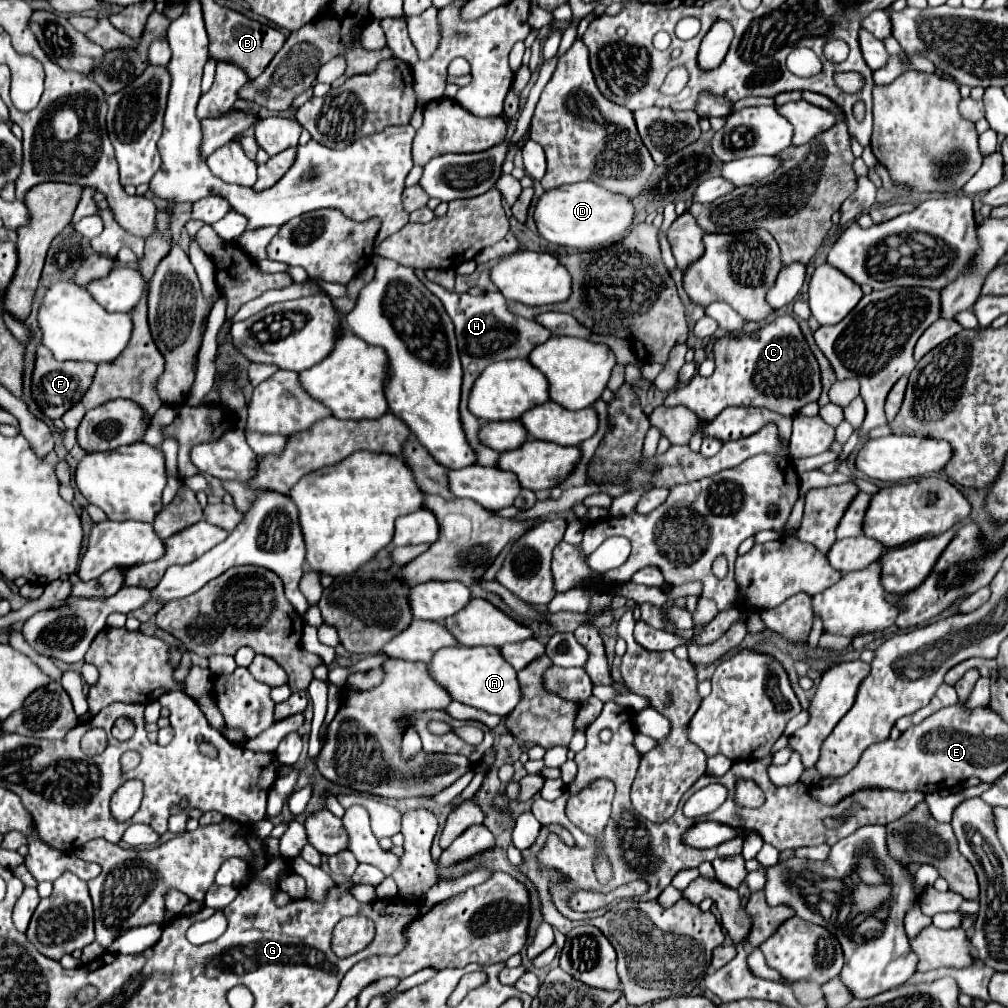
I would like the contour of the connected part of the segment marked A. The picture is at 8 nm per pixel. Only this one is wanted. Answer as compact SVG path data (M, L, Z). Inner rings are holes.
M442 647L434 653L428 673L448 691L452 701L460 701L494 715L508 715L520 701L516 671L502 659L502 655L498 655L498 647Z

